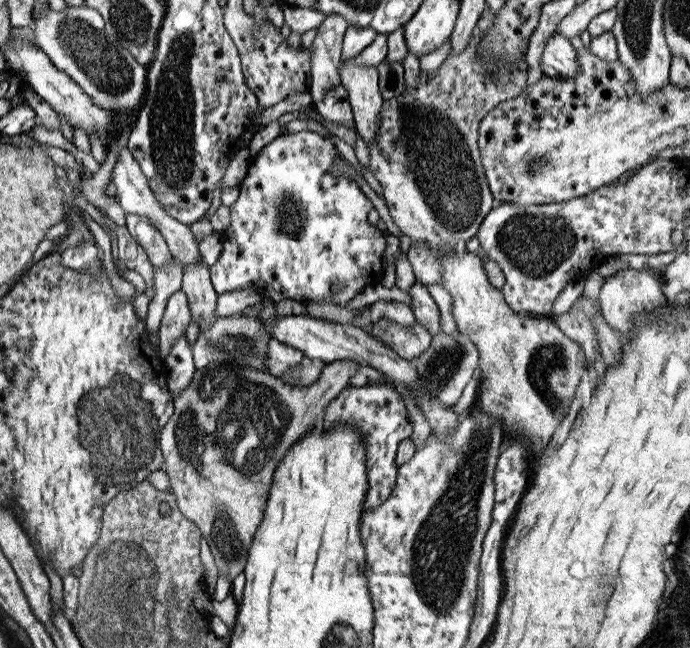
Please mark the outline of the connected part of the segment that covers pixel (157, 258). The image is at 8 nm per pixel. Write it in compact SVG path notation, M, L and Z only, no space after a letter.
M127 214L126 228L138 245L146 251L154 271L172 261L166 239L146 216Z

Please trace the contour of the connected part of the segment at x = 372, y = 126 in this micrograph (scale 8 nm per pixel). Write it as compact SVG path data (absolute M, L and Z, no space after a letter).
M355 62L344 63L339 75L341 84L348 93L355 130L369 147L377 135L383 105L378 69L376 66L364 66Z

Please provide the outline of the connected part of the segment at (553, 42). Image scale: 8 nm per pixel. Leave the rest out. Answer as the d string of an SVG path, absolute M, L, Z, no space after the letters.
M555 32L543 48L541 65L546 77L572 78L579 71L577 51L565 36Z

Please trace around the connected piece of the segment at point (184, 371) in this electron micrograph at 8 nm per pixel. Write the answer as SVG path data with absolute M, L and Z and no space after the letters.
M185 334L176 341L165 359L165 364L168 370L166 384L175 400L189 385L197 369L194 364L193 346L187 342Z

